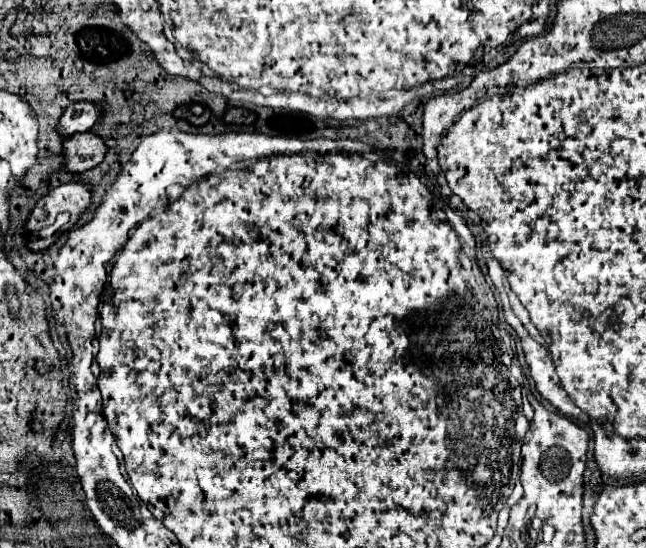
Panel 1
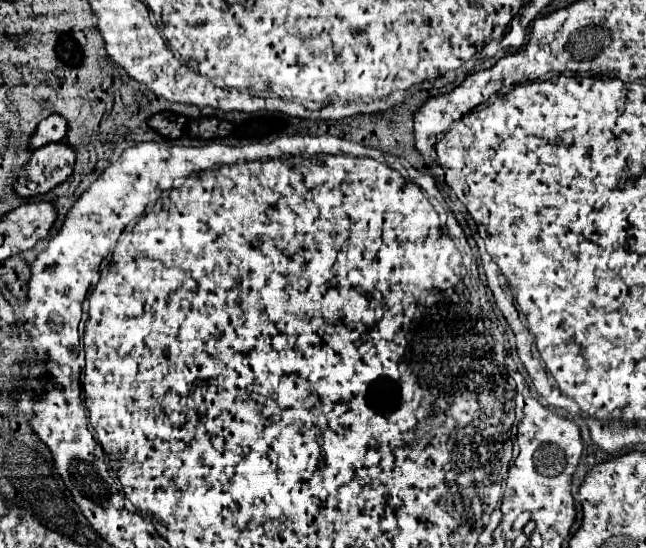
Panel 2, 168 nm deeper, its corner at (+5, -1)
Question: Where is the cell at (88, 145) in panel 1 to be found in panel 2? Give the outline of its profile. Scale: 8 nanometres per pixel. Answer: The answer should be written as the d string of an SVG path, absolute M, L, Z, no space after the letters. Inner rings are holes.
M64 140L34 150L30 162L22 168L22 172L16 178L16 194L38 196L56 188L58 184L70 178L74 162L76 150Z

